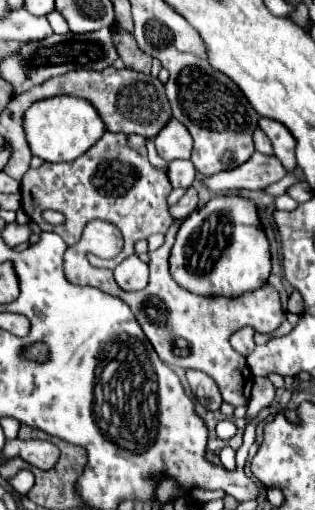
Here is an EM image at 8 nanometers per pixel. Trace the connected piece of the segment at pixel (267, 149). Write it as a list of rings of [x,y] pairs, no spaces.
[[[260,128],[254,132],[254,144],[256,144],[256,150],[258,150],[258,152],[262,152],[262,154],[266,154],[266,156],[274,156],[272,144],[268,142],[268,136],[266,136]]]

